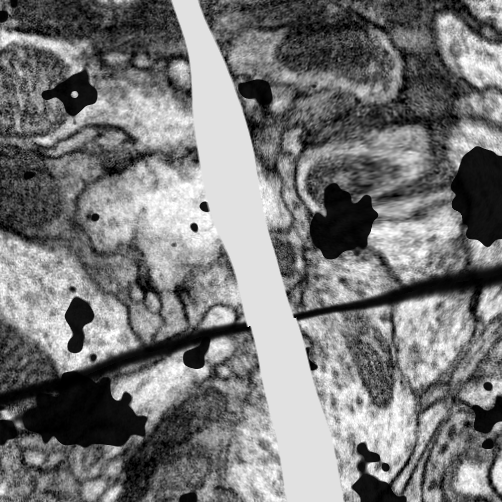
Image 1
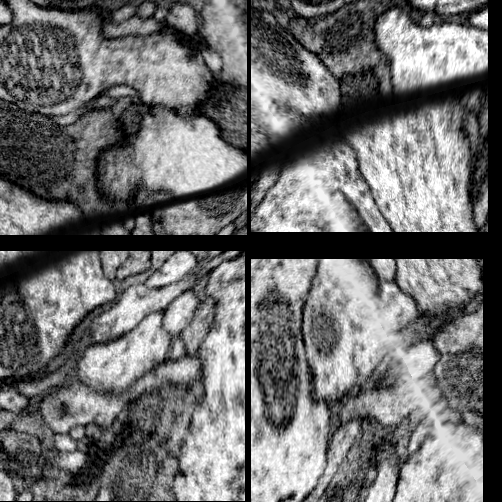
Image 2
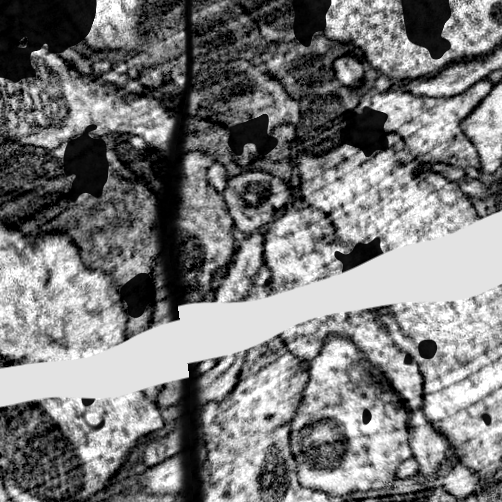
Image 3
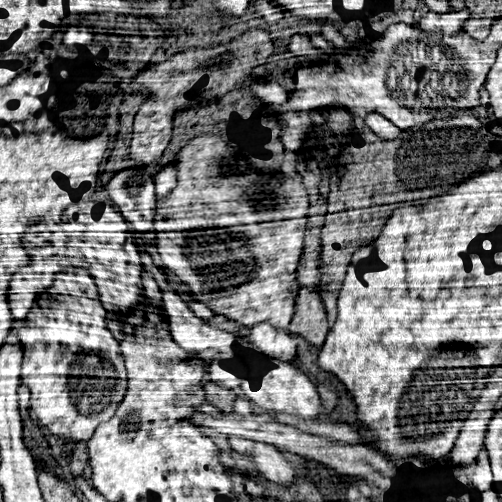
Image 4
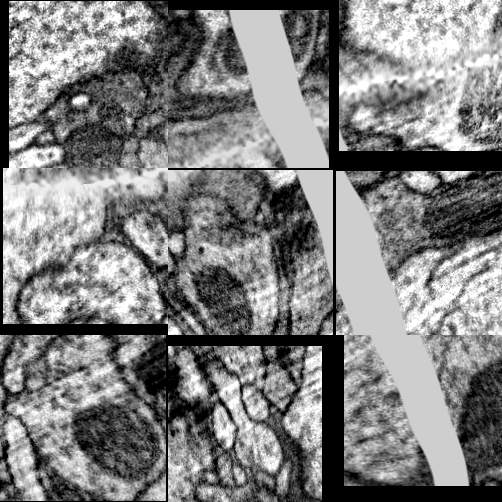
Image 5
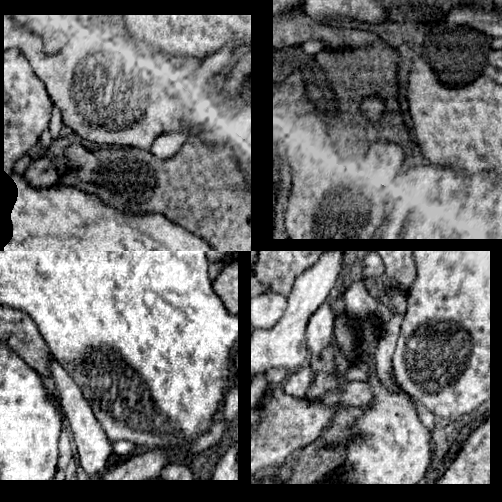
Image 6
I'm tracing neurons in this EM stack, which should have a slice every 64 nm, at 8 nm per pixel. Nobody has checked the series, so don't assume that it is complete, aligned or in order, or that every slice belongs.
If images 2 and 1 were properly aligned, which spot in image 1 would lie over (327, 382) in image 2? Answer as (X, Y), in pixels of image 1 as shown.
(414, 383)

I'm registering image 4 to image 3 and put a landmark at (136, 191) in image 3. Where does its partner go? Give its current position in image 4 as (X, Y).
(347, 178)

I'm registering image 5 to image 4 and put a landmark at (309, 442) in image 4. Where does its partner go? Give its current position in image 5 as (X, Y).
(280, 501)

